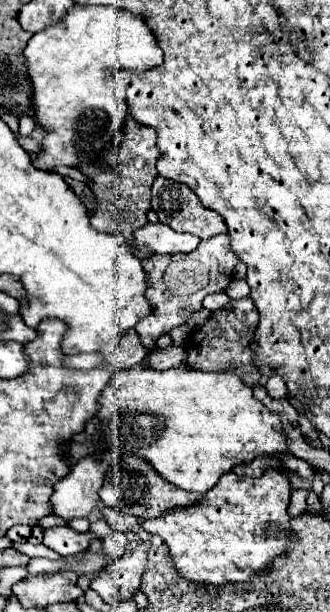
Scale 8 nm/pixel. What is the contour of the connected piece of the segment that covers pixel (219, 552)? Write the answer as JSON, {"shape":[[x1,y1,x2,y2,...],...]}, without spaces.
{"shape":[[266,469,258,479,226,473,194,505,172,509,158,519,144,519,140,525,164,539,182,577,206,585,244,583,258,573,266,573,270,561,282,557,296,541,288,513,290,489,290,479,274,469]]}

